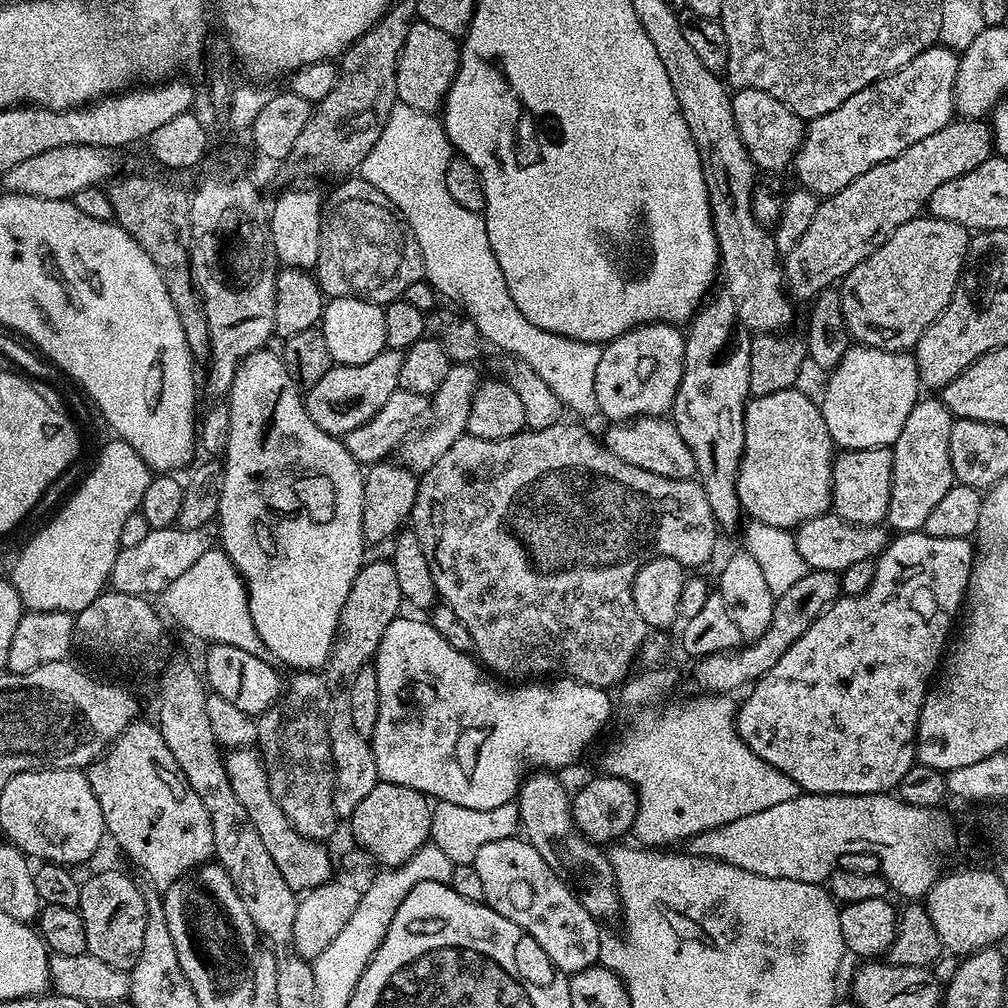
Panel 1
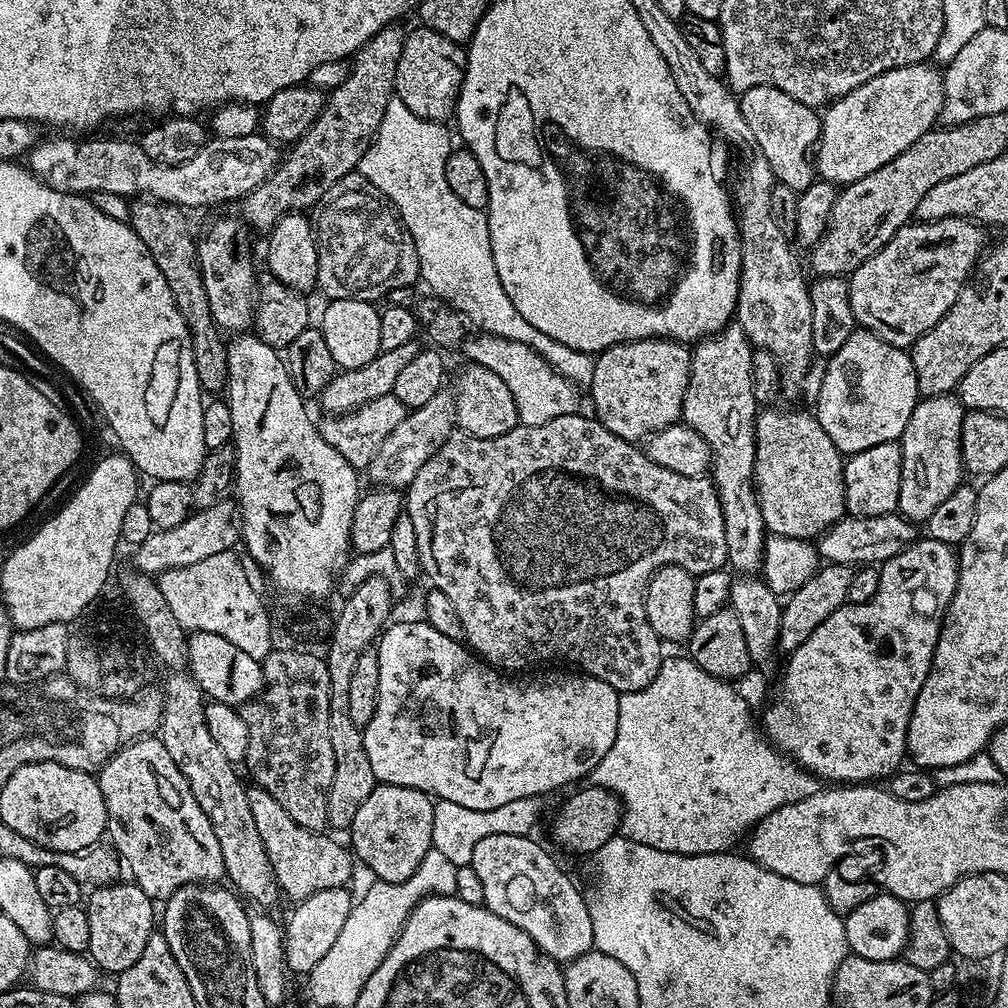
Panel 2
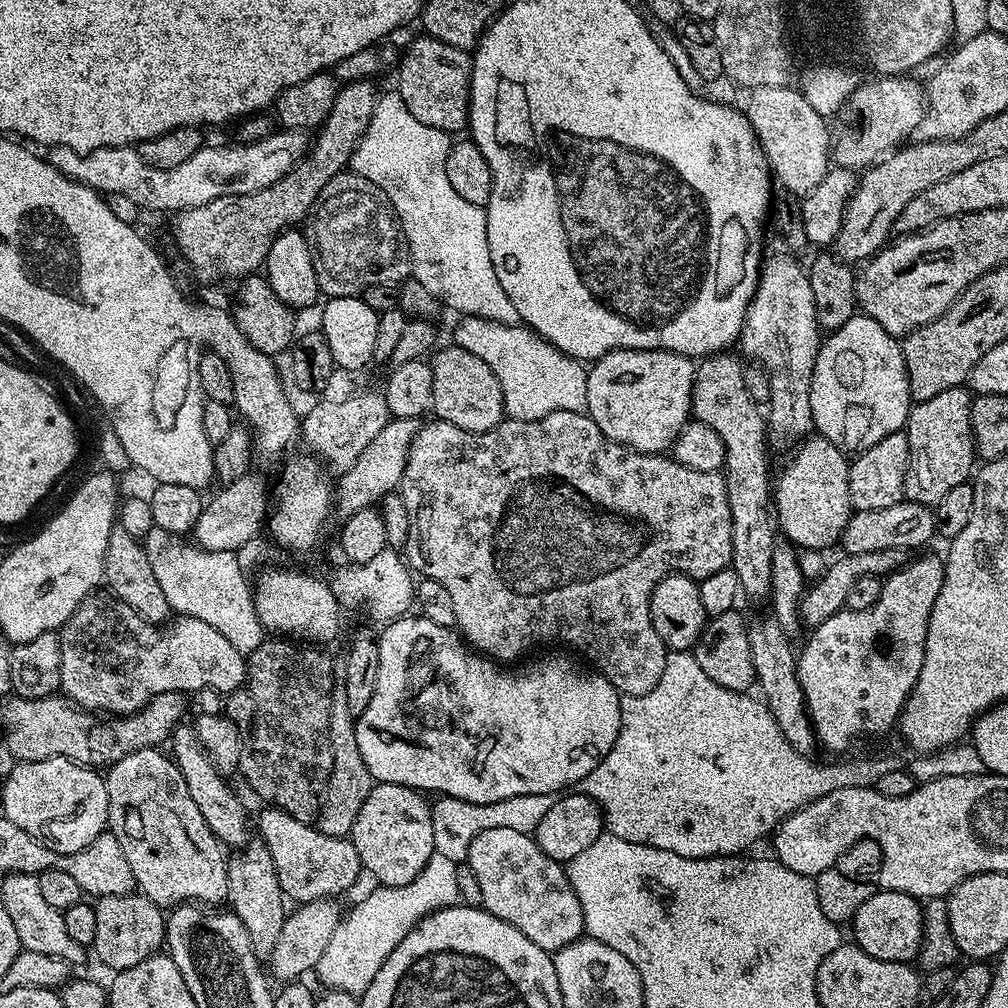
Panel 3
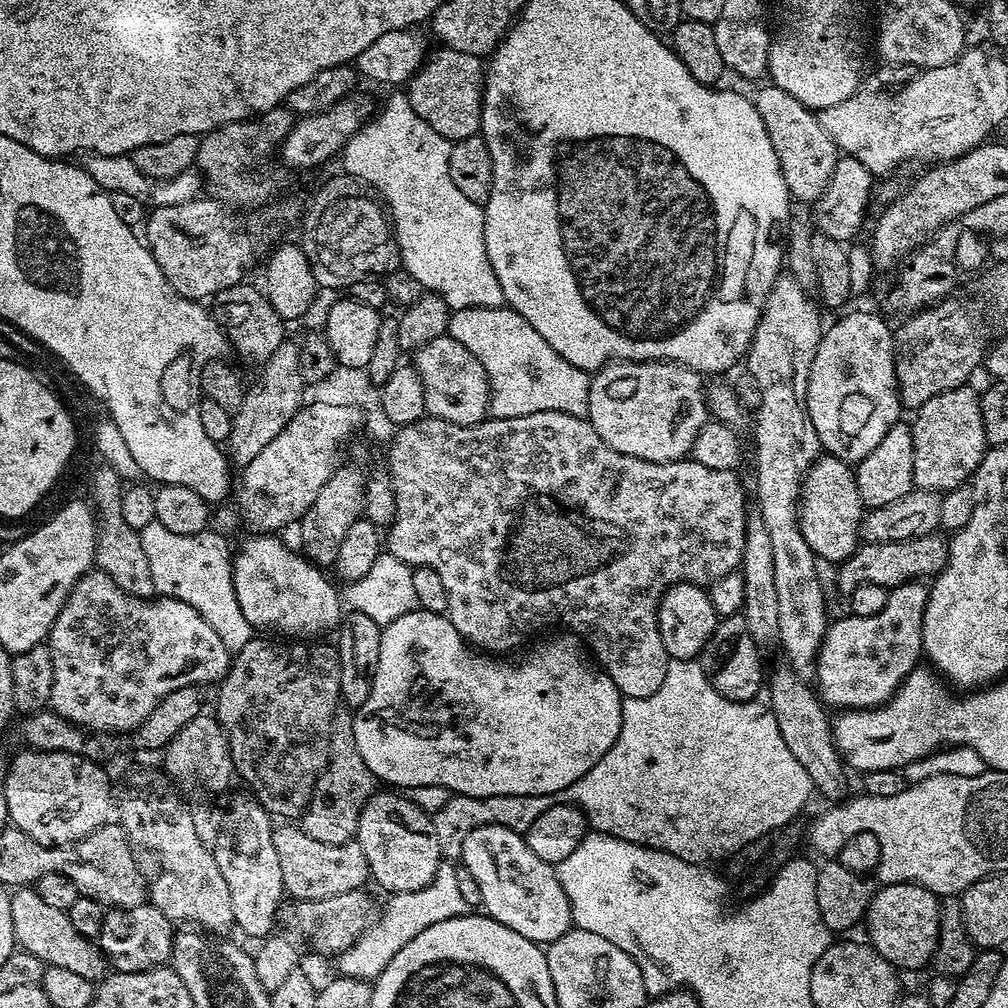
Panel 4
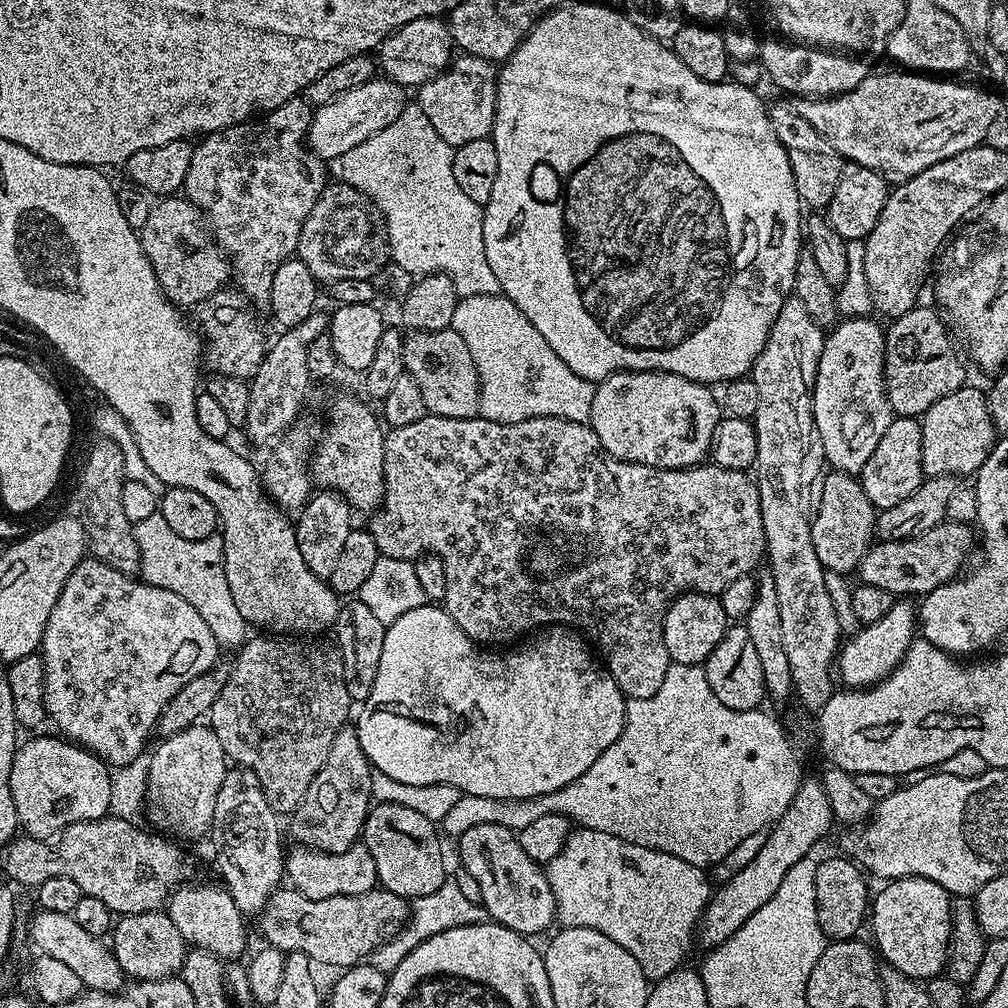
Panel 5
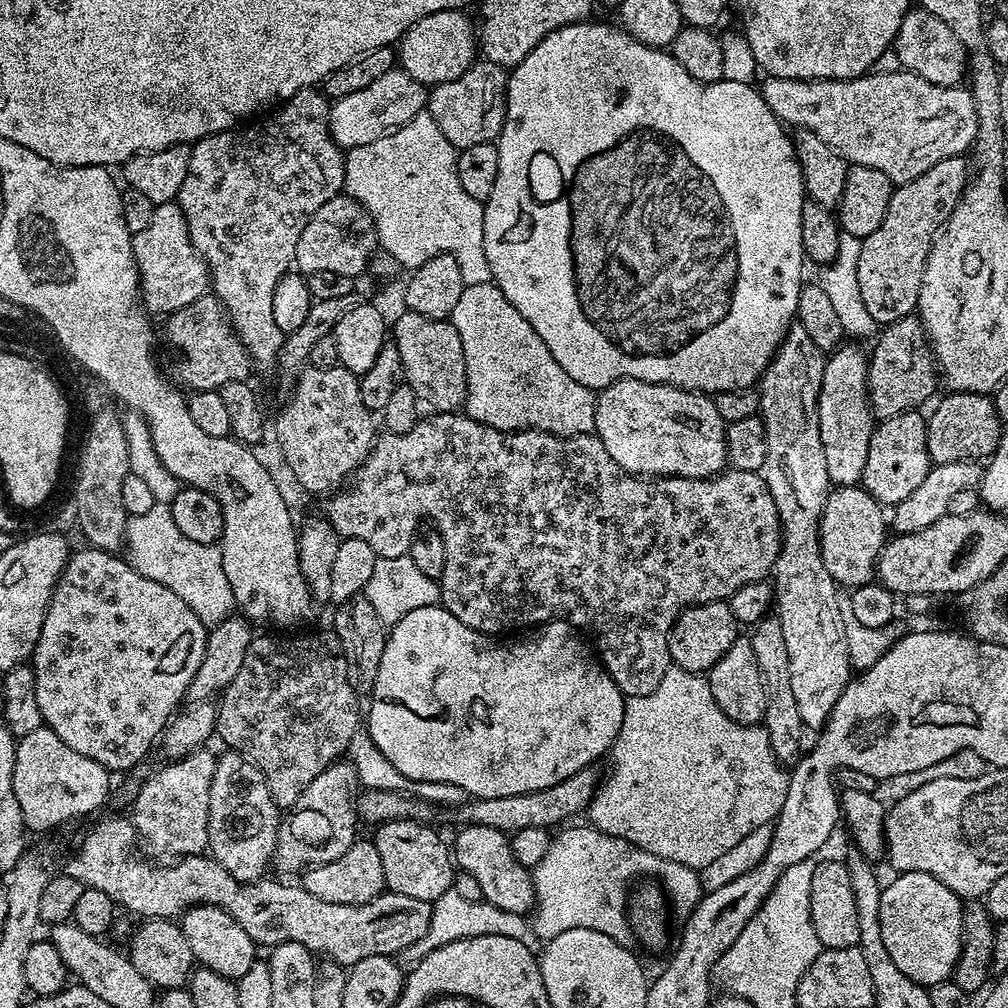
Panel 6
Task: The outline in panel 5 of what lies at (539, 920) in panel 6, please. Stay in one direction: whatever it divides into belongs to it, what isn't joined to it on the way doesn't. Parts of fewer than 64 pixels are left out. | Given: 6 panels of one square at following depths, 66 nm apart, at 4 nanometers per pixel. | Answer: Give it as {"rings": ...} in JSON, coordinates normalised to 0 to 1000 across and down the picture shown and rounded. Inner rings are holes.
{"rings":[[[572,820],[564,824],[562,839],[542,858],[542,864],[552,896],[552,913],[562,921],[593,923],[593,927],[601,927],[605,935],[613,935],[617,942],[629,946],[644,974],[661,970],[682,953],[679,951],[683,948],[683,939],[704,888],[699,862],[677,855],[677,851],[669,851],[669,847],[633,839],[609,831],[609,827],[597,827],[597,823]],[[441,872],[440,877],[435,879],[435,883],[431,883],[431,887],[415,889],[408,894],[407,908],[397,926],[384,933],[379,938],[375,938],[369,945],[367,954],[377,964],[387,966],[395,958],[395,954],[399,954],[399,950],[403,950],[407,942],[423,935],[423,931],[431,931],[431,927],[438,927],[438,923],[450,923],[454,919],[475,917],[481,909],[479,897],[471,897],[466,895],[466,891],[461,891],[457,881],[452,878],[451,872]]]}

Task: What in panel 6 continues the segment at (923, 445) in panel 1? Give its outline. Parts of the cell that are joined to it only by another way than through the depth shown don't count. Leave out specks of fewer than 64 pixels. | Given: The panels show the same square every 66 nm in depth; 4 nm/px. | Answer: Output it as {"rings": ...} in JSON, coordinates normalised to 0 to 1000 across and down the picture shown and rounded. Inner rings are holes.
{"rings":[[[940,389],[935,393],[928,398],[925,413],[920,414],[921,449],[926,460],[951,456],[972,458],[983,453],[994,428],[994,418],[984,402],[984,393],[975,389]]]}

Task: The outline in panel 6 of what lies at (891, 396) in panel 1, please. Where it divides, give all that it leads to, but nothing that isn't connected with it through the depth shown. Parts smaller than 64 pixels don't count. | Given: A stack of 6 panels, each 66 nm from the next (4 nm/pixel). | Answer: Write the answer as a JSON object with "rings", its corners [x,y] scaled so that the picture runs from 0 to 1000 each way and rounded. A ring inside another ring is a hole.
{"rings":[[[838,339],[818,356],[812,395],[812,423],[819,450],[819,470],[831,484],[847,484],[856,477],[867,424],[865,402],[861,399],[861,353],[849,341],[852,340]]]}

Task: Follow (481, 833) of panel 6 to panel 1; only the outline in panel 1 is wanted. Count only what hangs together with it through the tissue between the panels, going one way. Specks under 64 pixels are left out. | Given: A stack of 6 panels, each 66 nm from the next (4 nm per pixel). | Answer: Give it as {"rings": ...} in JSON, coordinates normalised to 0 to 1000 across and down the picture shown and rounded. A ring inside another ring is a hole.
{"rings":[[[507,829],[498,831],[494,835],[482,835],[482,839],[478,839],[478,843],[474,843],[470,856],[475,869],[478,870],[479,896],[483,897],[485,901],[489,901],[494,907],[498,907],[498,911],[506,911],[506,915],[514,918],[516,924],[524,925],[526,931],[530,931],[530,935],[534,935],[534,938],[538,938],[538,942],[544,947],[551,960],[561,966],[566,966],[586,960],[594,953],[596,918],[591,910],[585,908],[581,903],[581,899],[577,899],[577,895],[573,895],[571,886],[540,854],[538,847],[534,847],[534,843],[530,843],[530,839],[524,836],[523,832]]]}

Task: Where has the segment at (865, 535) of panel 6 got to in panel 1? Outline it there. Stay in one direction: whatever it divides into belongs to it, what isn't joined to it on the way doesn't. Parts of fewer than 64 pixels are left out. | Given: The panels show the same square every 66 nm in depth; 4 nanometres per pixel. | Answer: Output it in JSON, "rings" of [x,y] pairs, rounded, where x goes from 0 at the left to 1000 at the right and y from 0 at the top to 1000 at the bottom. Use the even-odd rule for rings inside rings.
{"rings":[[[787,383],[743,396],[738,408],[738,453],[730,475],[735,503],[747,517],[783,526],[793,524],[804,514],[818,511],[825,502],[827,441],[813,400],[792,386]]]}

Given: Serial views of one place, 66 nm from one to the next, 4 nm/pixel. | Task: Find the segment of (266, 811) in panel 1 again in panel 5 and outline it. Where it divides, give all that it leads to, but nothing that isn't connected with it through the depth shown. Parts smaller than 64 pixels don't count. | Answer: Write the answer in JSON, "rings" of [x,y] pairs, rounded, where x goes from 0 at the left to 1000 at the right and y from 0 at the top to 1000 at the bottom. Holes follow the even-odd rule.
{"rings":[[[359,835],[348,837],[335,847],[314,845],[312,841],[294,839],[285,846],[282,855],[284,873],[294,884],[304,887],[304,891],[318,893],[319,891],[335,891],[347,887],[363,887],[374,880],[371,851],[367,843]]]}

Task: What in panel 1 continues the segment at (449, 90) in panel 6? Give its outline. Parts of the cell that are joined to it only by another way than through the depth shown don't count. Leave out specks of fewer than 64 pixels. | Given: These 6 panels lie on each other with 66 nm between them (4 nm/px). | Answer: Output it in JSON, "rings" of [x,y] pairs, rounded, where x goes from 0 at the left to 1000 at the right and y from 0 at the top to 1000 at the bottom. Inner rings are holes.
{"rings":[[[410,22],[403,42],[393,60],[393,98],[411,109],[436,112],[444,96],[446,85],[456,64],[456,44],[453,37],[420,22]]]}

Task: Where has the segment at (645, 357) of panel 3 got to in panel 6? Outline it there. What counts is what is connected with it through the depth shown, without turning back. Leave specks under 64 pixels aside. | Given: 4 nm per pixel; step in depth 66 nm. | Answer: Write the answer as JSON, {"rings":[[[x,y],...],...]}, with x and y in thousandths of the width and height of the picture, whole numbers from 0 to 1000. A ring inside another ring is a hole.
{"rings":[[[610,377],[604,385],[594,386],[589,411],[589,432],[601,442],[601,450],[615,463],[616,469],[650,474],[676,472],[700,476],[717,467],[722,460],[718,438],[720,422],[712,411],[705,392],[688,389],[685,385],[670,385],[664,381],[650,381],[636,377]]]}

